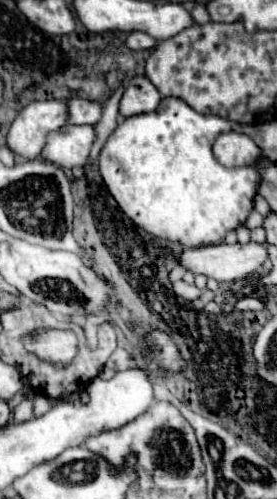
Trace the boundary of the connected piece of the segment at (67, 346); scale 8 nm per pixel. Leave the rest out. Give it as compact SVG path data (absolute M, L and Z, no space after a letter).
M43 331L29 335L25 345L39 359L51 361L53 365L67 365L77 353L77 337L73 331Z

